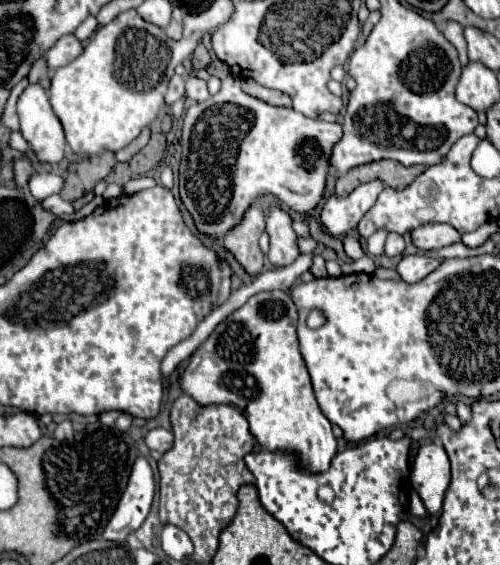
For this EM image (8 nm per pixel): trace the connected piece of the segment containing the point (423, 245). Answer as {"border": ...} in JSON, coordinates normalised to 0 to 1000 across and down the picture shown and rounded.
{"border":[[[848,396],[824,411],[824,428],[840,442],[880,442],[920,428],[920,411],[900,396]]]}

